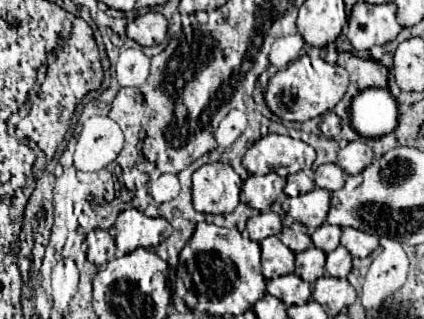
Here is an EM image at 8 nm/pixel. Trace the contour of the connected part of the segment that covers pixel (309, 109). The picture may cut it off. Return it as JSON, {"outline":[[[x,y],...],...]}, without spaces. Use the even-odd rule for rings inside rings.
{"outline":[[[305,54],[269,78],[265,88],[265,104],[283,122],[307,122],[309,118],[317,118],[333,110],[335,104],[345,96],[347,86],[349,74],[345,74],[345,68],[329,64],[319,56]]]}

